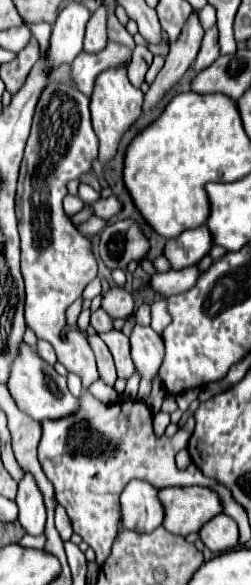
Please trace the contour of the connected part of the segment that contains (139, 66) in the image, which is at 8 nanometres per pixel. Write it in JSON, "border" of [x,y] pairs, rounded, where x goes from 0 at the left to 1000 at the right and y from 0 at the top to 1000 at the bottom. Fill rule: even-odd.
{"border":[[[542,79],[526,92],[526,106],[510,113],[510,133],[526,147],[558,150],[574,144],[574,126],[606,109],[606,89],[582,79]]]}

